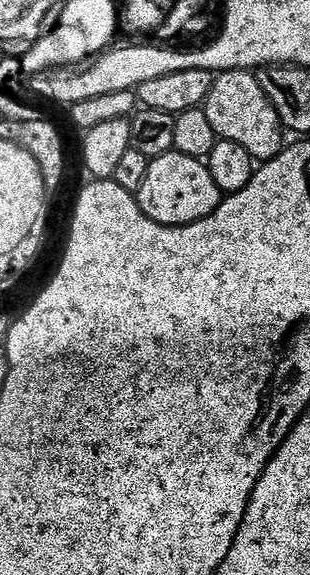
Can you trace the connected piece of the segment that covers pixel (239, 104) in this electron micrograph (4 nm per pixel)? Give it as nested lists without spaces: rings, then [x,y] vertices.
[[[226,71],[217,74],[202,109],[206,117],[210,117],[210,125],[214,125],[217,136],[234,141],[234,145],[242,145],[242,149],[246,149],[246,153],[250,153],[253,160],[273,159],[286,146],[285,128],[274,105],[266,97],[266,93],[262,93],[262,85],[253,72]]]

